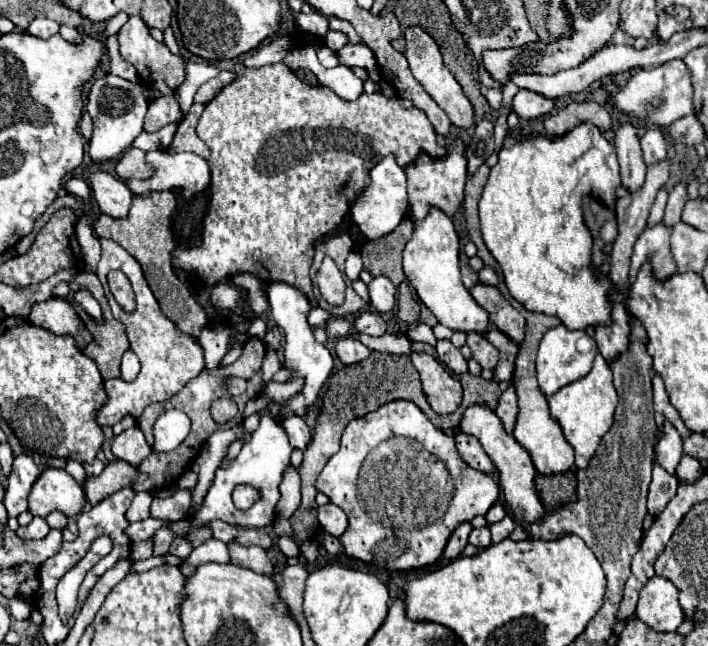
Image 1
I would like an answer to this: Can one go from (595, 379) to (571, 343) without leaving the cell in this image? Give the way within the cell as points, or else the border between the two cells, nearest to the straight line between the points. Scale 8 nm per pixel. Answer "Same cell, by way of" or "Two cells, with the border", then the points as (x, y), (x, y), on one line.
Two cells, with the border (548, 398), (559, 391), (561, 387), (565, 387), (565, 385), (585, 377), (591, 371), (598, 352)

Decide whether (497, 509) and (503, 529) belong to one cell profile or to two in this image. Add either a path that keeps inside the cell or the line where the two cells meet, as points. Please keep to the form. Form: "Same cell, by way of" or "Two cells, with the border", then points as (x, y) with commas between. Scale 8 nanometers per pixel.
Two cells, with the border (488, 525), (494, 525), (495, 523), (502, 521), (505, 518), (505, 515), (508, 515), (509, 513)

